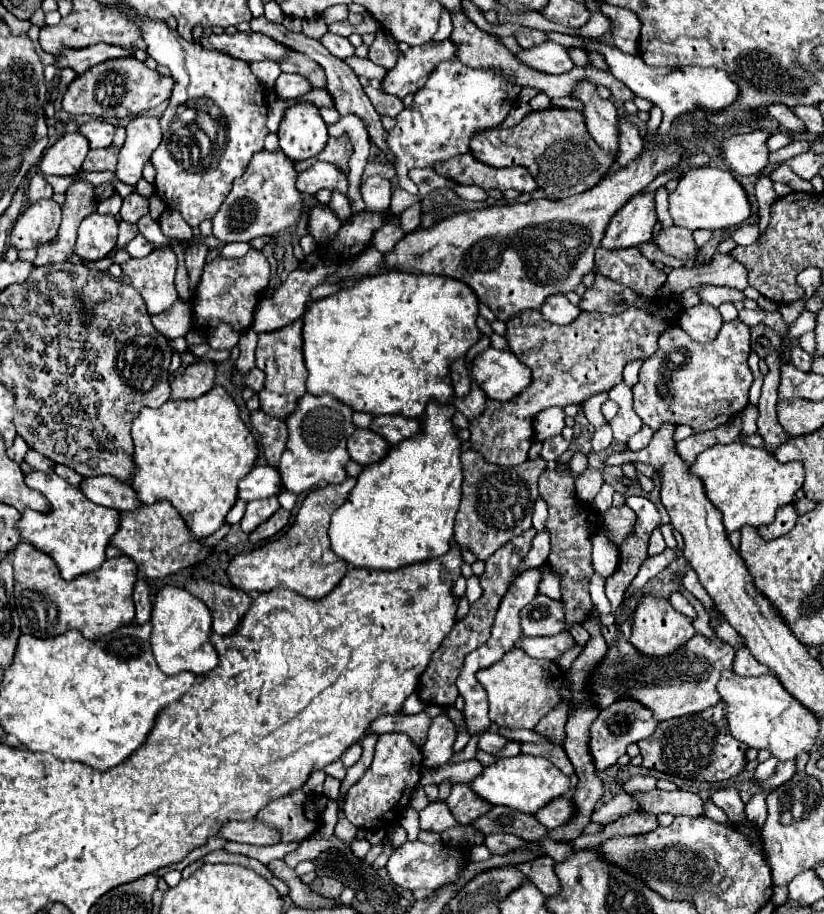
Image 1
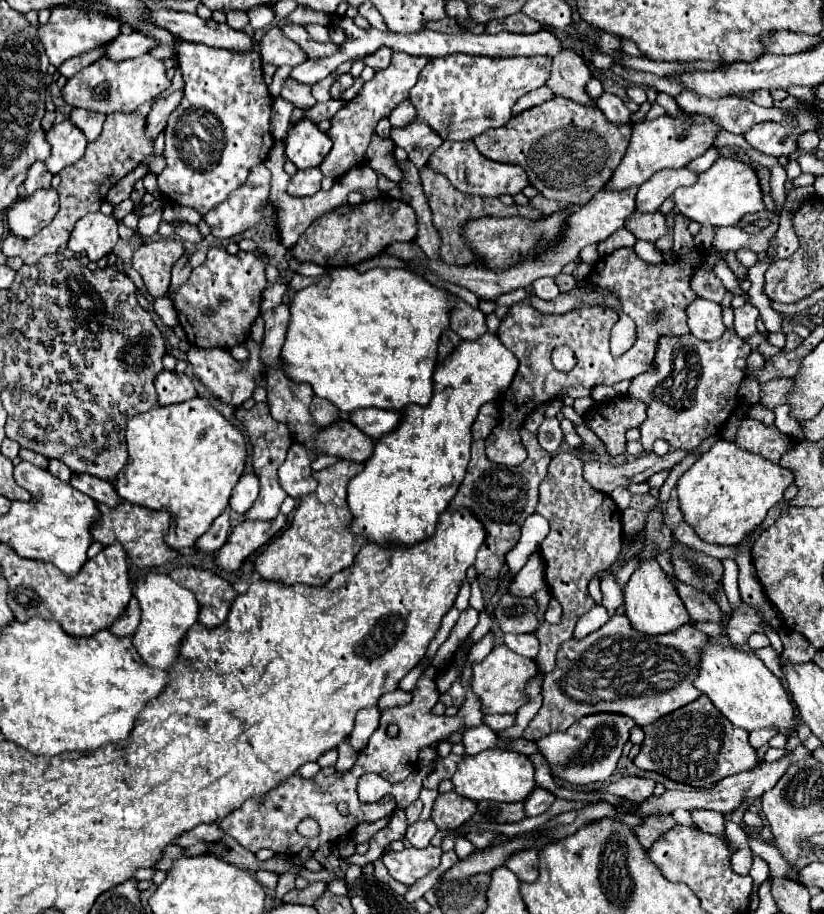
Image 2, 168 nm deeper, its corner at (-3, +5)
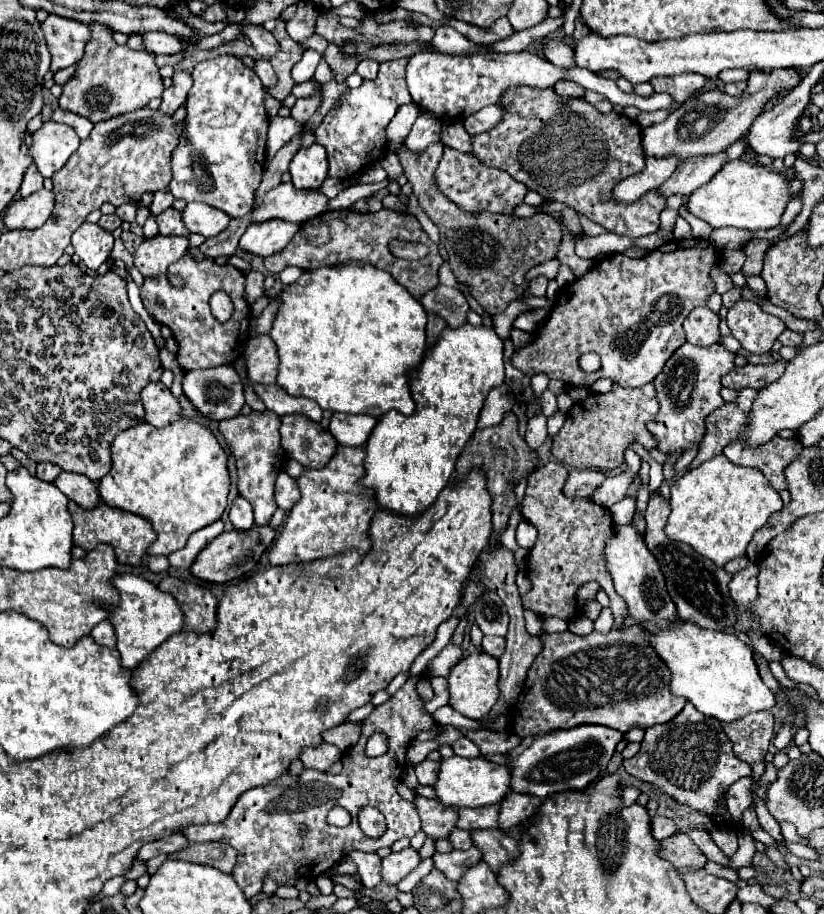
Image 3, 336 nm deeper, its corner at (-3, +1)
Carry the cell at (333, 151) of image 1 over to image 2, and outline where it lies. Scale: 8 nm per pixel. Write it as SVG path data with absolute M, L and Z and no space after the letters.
M396 52L392 56L392 64L386 70L378 70L376 76L364 84L360 94L354 100L350 100L342 110L338 110L338 114L330 120L332 122L330 130L326 132L332 138L334 146L328 152L326 160L320 164L320 170L324 176L336 180L364 160L366 148L370 144L370 138L374 134L378 120L388 116L402 100L408 98L410 88L416 84L418 74L426 64L428 64L428 56L408 56L406 52Z

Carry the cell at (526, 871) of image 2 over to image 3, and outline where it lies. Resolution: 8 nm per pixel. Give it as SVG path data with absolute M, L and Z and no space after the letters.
M498 828L470 832L470 838L482 852L482 860L492 868L492 872L498 872L500 864L510 862L518 856L518 840Z

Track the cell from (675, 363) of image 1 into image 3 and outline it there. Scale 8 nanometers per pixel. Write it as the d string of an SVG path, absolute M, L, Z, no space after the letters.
M686 342L680 346L664 370L656 376L656 396L660 402L660 412L648 424L648 430L656 438L656 448L664 454L672 454L676 450L688 450L692 444L704 438L704 418L724 404L720 396L720 376L734 368L734 354L728 352L722 344L712 344L708 348L694 346Z

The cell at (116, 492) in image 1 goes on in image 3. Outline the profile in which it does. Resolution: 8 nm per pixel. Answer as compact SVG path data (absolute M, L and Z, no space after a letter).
M60 472L60 476L54 480L54 484L56 484L56 488L60 488L60 492L64 492L70 500L74 500L80 508L90 510L96 506L96 502L100 502L96 484L92 480L88 480L86 476L72 474L72 472Z

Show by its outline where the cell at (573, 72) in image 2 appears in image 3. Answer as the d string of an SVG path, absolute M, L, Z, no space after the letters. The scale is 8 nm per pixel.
M544 38L544 56L548 62L552 62L558 68L574 68L574 50L568 42L556 40L556 38Z

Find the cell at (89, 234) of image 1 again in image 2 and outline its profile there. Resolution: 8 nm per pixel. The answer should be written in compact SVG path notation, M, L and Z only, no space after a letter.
M102 212L88 214L80 218L72 230L72 236L68 240L68 248L76 254L86 252L86 256L94 262L98 262L102 256L110 254L118 236L118 220L114 216L106 216Z

